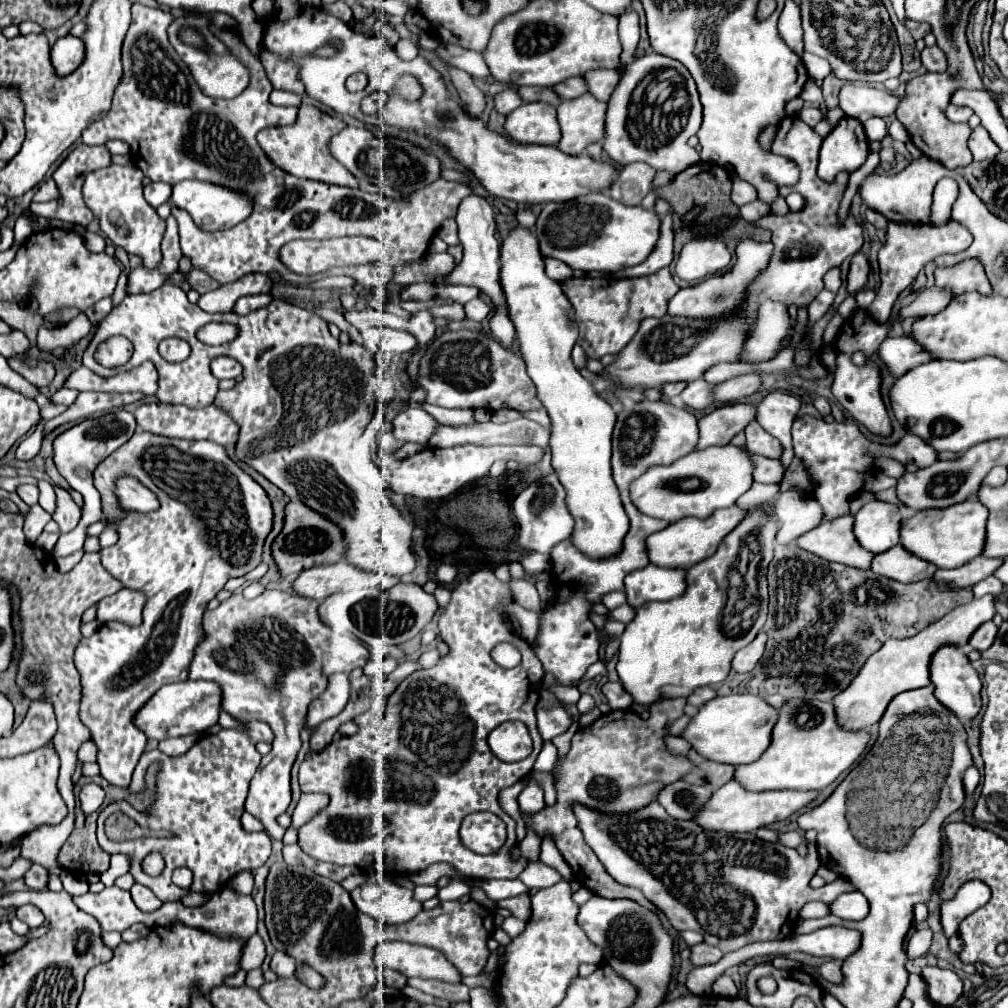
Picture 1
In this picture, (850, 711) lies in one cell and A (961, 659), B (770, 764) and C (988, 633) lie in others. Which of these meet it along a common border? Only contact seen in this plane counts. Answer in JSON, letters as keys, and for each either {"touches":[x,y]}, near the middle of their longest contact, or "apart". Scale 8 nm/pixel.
{"A":{"touches":[935,651]},"B":{"touches":[841,726]},"C":{"touches":[975,630]}}

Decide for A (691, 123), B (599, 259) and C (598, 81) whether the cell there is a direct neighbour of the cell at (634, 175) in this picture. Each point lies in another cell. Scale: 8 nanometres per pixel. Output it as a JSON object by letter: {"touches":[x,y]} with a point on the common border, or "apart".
{"A":{"touches":[640,161]},"B":{"touches":[621,202]},"C":"apart"}

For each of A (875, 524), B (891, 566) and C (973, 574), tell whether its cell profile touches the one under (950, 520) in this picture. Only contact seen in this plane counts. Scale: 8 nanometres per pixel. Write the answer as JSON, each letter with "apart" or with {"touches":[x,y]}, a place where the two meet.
{"A":{"touches":[899,530]},"B":{"touches":[917,556]},"C":{"touches":[960,565]}}

